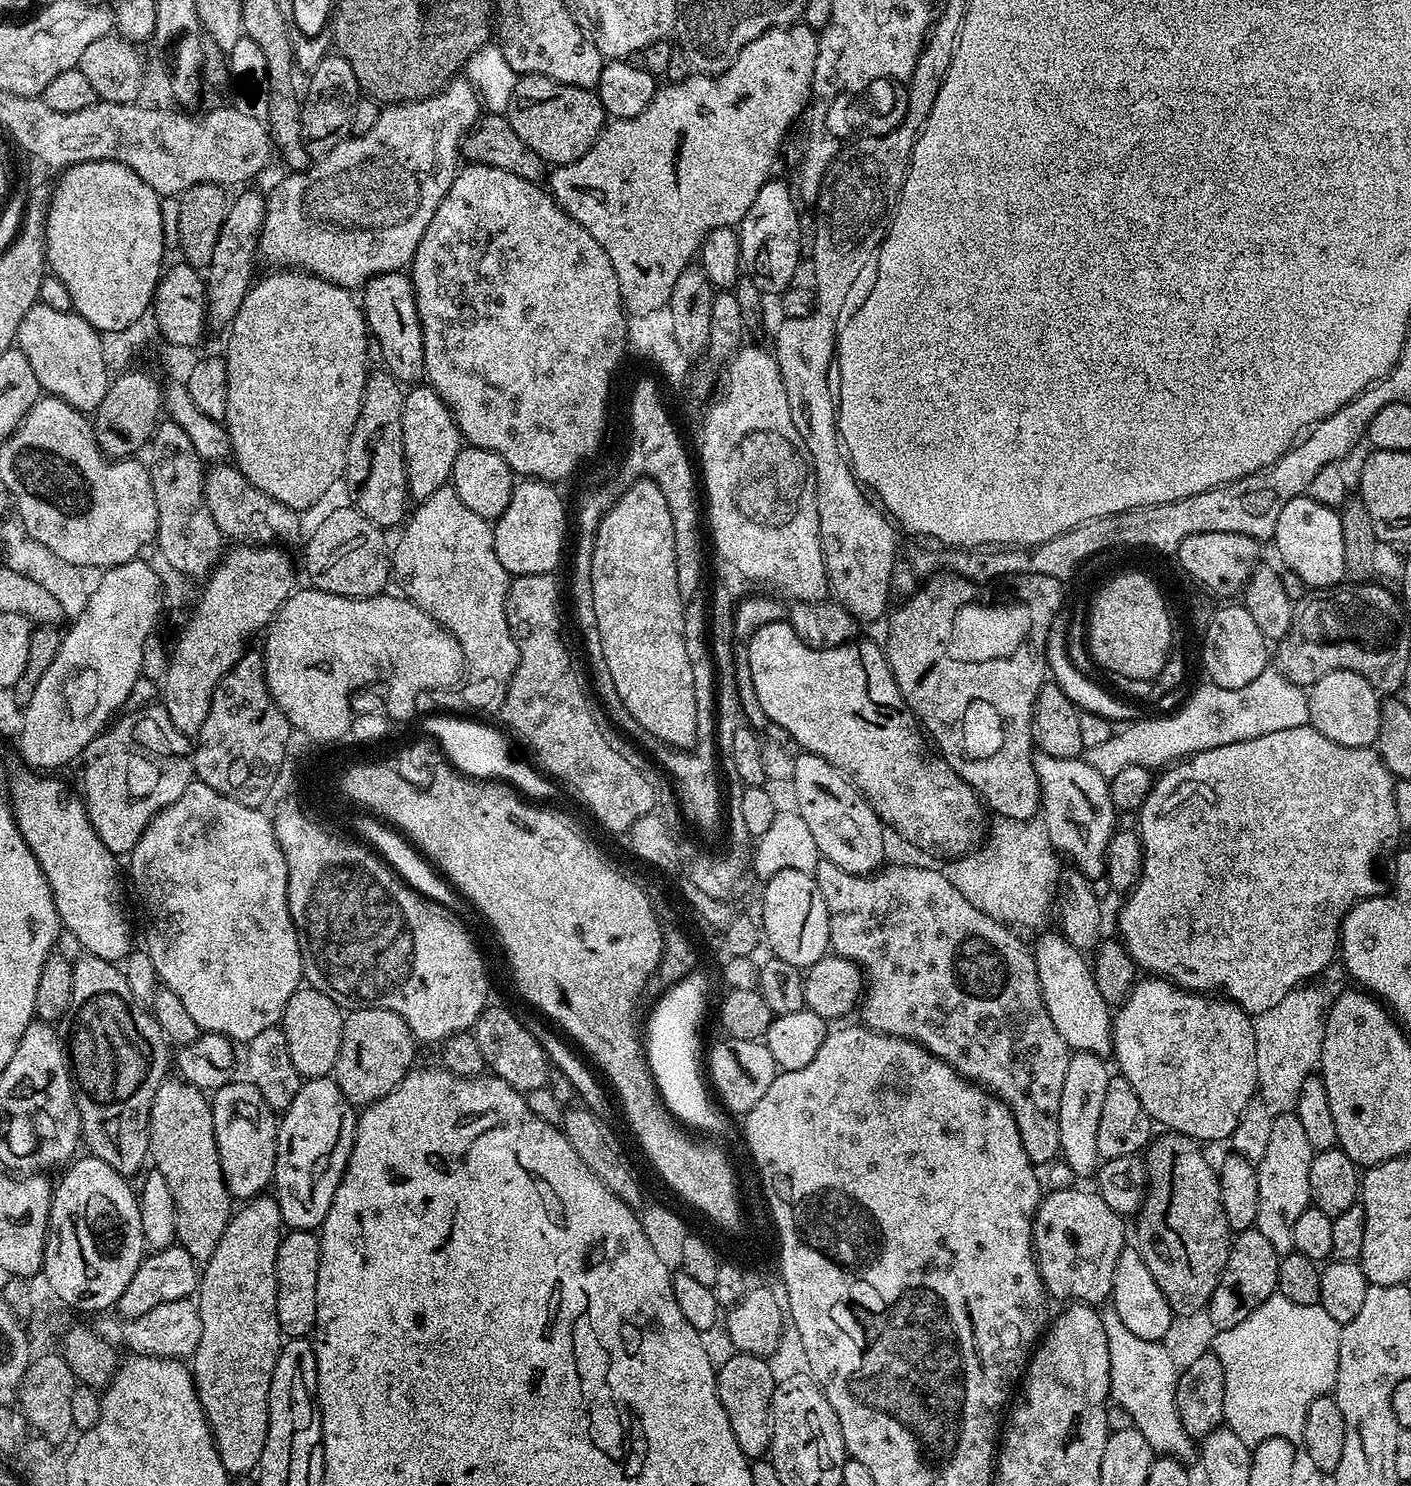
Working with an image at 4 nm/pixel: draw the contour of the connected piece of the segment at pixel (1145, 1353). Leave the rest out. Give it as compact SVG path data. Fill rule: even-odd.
M1116 1312L1102 1314L1110 1351L1109 1395L1130 1416L1131 1425L1145 1435L1153 1453L1181 1462L1195 1457L1196 1446L1182 1426L1177 1410L1179 1369L1172 1362L1161 1341L1142 1339L1131 1333Z

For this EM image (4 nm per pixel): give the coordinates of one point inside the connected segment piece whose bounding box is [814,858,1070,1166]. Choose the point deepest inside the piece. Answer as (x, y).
(938, 971)

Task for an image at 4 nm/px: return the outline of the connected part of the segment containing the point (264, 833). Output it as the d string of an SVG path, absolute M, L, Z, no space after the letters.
M193 782L188 785L182 798L163 808L148 823L146 830L132 847L130 859L130 884L131 887L132 884L136 887L136 896L140 899L141 910L144 911L144 920L148 923L146 949L153 959L159 983L178 994L184 1012L190 1014L190 1018L194 1018L200 1031L222 1034L233 1042L247 1042L254 1038L254 1034L262 1034L262 1030L277 1027L284 1019L286 1002L290 1002L290 998L304 980L304 956L300 953L300 933L297 932L288 909L288 863L276 837L276 825L270 816L260 808L242 806L242 802L234 802L234 798L226 798L218 794L218 790L210 790L210 786Z

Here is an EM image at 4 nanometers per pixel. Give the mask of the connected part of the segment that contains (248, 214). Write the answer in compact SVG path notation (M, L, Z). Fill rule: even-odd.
M244 192L233 199L228 206L228 213L222 222L222 230L218 234L218 242L214 246L214 258L206 269L206 320L221 330L231 325L234 314L242 306L249 288L254 283L252 267L258 264L258 245L260 231L264 221L263 195L256 192Z

